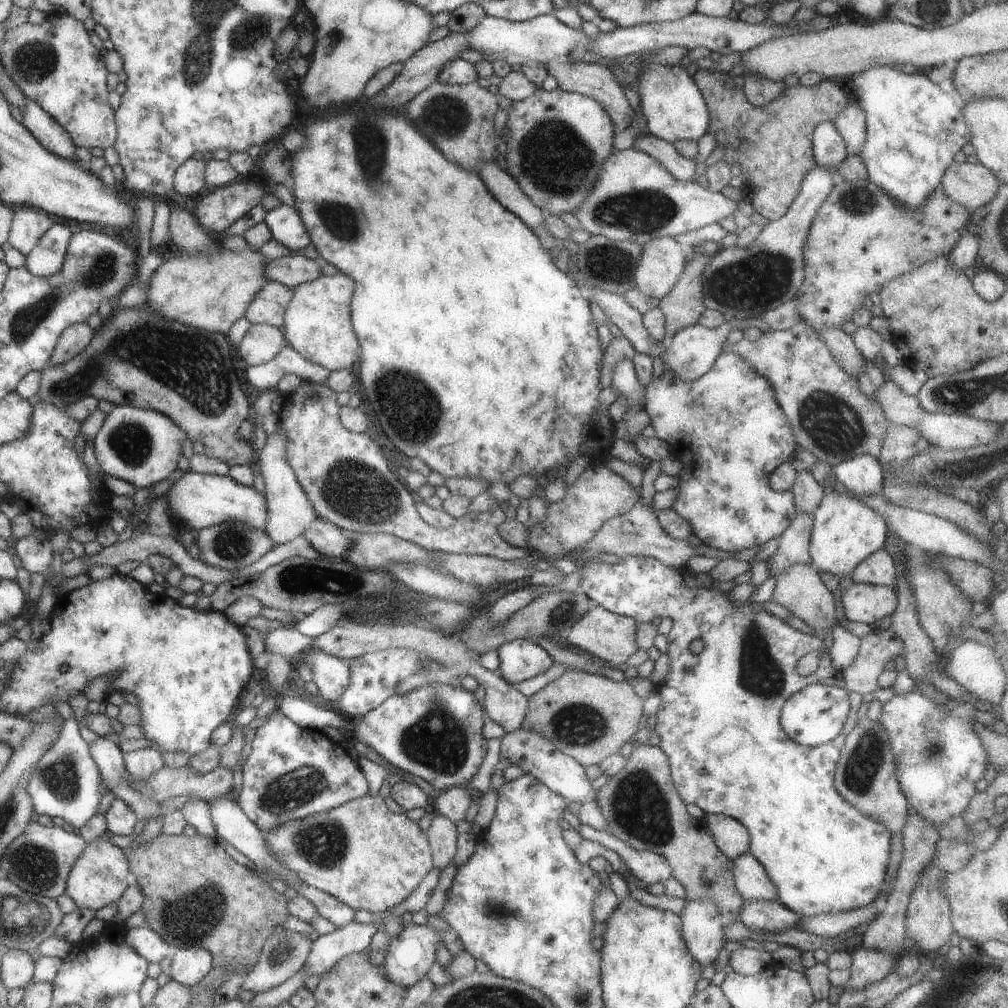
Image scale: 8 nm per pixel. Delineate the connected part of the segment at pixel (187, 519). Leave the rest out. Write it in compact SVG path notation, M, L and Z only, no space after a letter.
M189 469L177 482L171 484L165 500L169 516L197 531L221 522L243 522L255 530L265 532L267 500L258 492L254 486L237 484L229 476L195 473Z

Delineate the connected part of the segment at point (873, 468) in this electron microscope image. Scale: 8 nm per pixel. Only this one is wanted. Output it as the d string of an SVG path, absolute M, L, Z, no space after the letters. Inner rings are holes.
M857 454L845 458L831 468L836 482L845 486L851 494L877 494L882 490L882 469L876 458L870 455Z

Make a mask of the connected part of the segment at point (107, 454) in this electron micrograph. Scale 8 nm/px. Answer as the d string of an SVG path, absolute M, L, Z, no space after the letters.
M115 405L105 416L103 424L93 438L93 452L99 465L99 473L115 477L132 484L137 489L162 482L177 471L177 461L181 452L181 444L186 435L167 416L153 410L139 409L130 405Z

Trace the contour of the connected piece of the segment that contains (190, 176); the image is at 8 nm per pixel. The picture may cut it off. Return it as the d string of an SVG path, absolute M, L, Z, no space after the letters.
M190 157L177 166L172 180L172 189L177 194L185 196L199 194L207 187L203 172L205 172L205 160L195 160Z

